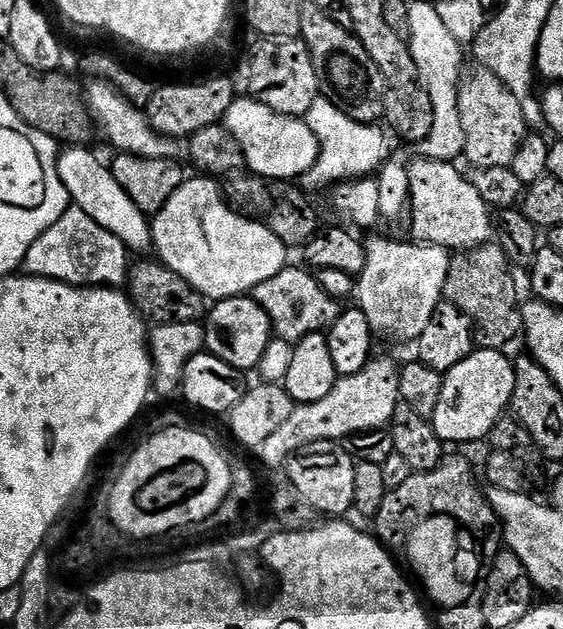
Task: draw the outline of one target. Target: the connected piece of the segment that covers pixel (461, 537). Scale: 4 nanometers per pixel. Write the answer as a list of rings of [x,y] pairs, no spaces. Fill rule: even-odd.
[[[442,515],[421,520],[408,536],[404,554],[439,607],[444,608],[447,602],[450,602],[450,608],[462,606],[476,590],[482,568],[480,572],[480,558],[471,539],[473,537],[461,530],[456,520]]]

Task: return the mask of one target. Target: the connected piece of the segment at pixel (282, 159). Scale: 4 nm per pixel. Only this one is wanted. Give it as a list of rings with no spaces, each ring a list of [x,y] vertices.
[[[237,98],[228,107],[222,122],[238,140],[249,173],[257,172],[271,182],[292,182],[297,179],[295,176],[307,177],[308,171],[316,165],[320,143],[303,119],[278,114],[270,110],[270,106],[251,98]]]

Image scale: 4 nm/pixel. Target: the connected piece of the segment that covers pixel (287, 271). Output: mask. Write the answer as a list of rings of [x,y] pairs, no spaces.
[[[286,266],[278,274],[274,274],[274,278],[266,278],[266,282],[254,289],[254,299],[258,306],[262,306],[262,310],[266,310],[273,333],[294,346],[310,334],[331,328],[332,323],[340,317],[342,304],[341,301],[328,296],[326,290],[322,290],[322,286],[318,286],[311,271],[303,272],[300,268],[292,267]]]

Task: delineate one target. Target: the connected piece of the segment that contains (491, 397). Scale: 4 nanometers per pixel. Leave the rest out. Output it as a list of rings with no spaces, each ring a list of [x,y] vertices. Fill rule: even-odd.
[[[476,348],[447,372],[442,394],[438,397],[438,410],[434,410],[431,418],[440,440],[457,446],[474,439],[488,438],[495,424],[509,411],[516,381],[516,365],[504,355],[499,348]]]

